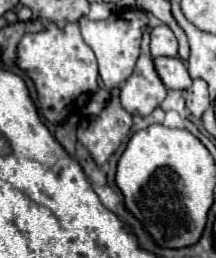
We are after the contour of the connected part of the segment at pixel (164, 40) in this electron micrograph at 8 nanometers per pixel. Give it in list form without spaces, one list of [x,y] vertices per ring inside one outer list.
[[[157,26],[151,30],[151,56],[177,56],[177,38],[169,26]]]

